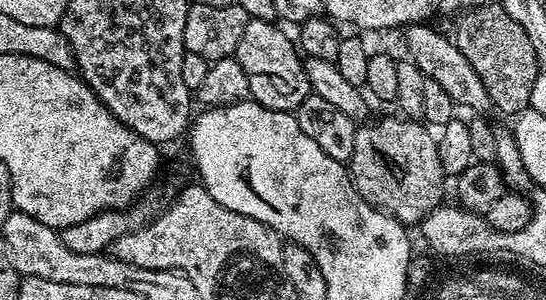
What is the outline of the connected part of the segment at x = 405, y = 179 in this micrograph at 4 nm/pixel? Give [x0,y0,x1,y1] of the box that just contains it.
[350,116,446,227]

